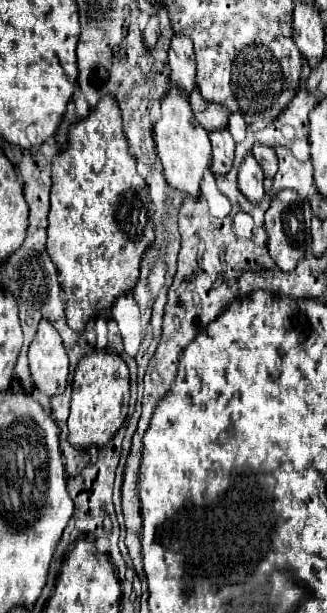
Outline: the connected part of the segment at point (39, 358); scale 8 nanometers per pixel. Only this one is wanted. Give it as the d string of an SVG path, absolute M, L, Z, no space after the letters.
M41 321L33 343L29 345L29 369L35 387L53 397L63 393L69 375L69 359L57 329L49 321Z

